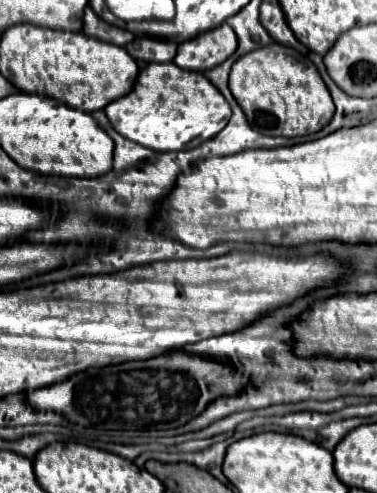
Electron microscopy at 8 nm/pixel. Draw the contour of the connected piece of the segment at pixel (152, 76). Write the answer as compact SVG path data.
M174 63L146 65L140 71L134 89L112 101L104 111L122 137L158 153L200 147L220 133L232 115L224 95L202 73L180 69Z

